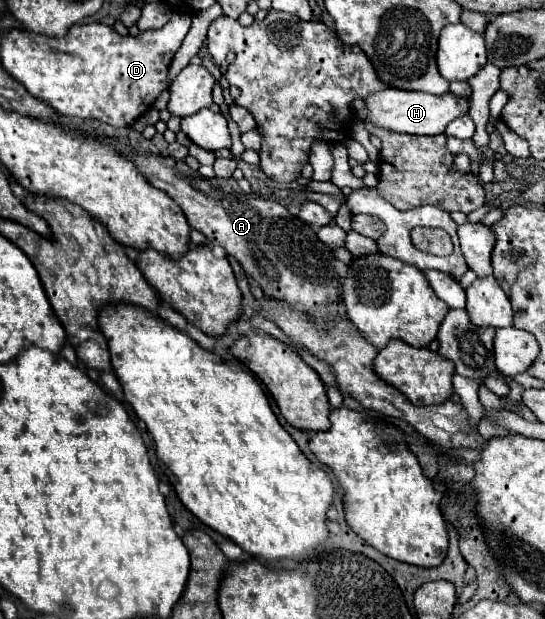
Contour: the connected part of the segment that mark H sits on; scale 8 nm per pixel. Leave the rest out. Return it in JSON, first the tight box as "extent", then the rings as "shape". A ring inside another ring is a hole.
{"extent":[364,89,468,135],"shape":[[[384,89],[368,95],[364,99],[366,107],[366,123],[372,123],[376,127],[394,131],[394,133],[406,133],[406,135],[438,135],[444,133],[446,125],[468,113],[468,99],[458,97],[454,93],[444,95],[428,95],[420,91],[398,91],[398,89]]]}

